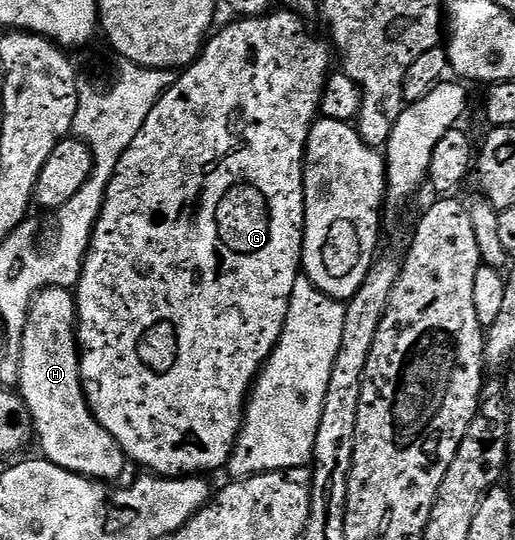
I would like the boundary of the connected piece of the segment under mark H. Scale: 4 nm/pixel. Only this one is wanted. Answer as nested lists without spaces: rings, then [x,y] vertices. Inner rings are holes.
[[[45,286],[32,299],[32,306],[28,310],[28,319],[26,320],[26,328],[22,332],[22,344],[20,345],[20,380],[18,383],[18,393],[24,399],[26,408],[32,417],[32,433],[35,441],[40,441],[39,453],[47,458],[49,462],[58,464],[58,468],[66,468],[75,474],[81,474],[84,478],[94,478],[98,482],[115,483],[115,478],[120,478],[124,474],[124,469],[130,466],[128,457],[122,452],[122,448],[118,444],[118,440],[114,440],[114,436],[110,436],[110,432],[106,432],[106,428],[102,428],[102,424],[98,424],[98,420],[92,414],[92,409],[88,406],[88,401],[84,395],[84,385],[80,379],[80,347],[76,341],[76,300],[71,289],[63,286]]]

